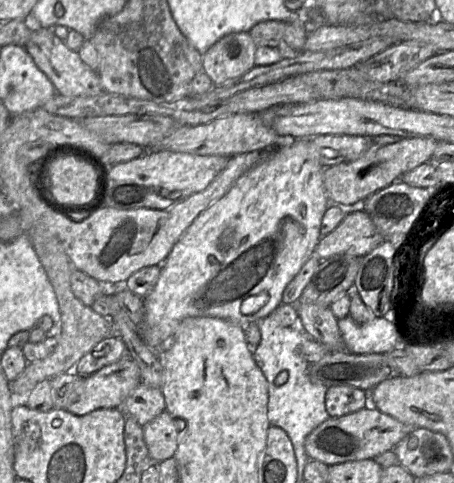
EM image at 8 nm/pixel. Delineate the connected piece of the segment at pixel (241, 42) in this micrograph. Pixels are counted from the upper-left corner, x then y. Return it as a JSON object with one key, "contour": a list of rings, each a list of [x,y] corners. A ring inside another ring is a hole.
{"contour":[[[249,33],[227,34],[204,53],[202,70],[214,86],[224,85],[255,67],[257,47]]]}

